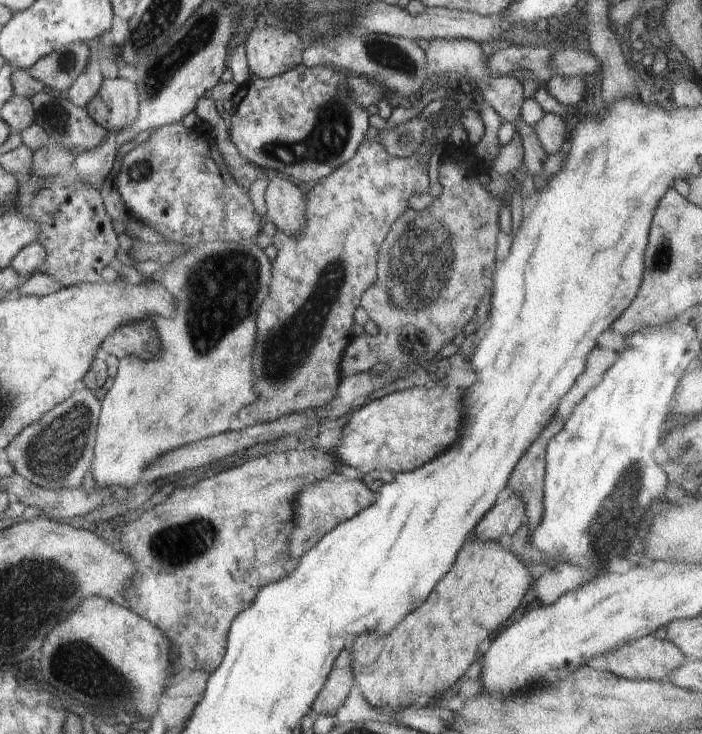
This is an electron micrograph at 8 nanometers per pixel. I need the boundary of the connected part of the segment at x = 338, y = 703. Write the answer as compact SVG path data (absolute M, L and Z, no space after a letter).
M345 647L338 654L338 658L336 658L336 662L332 666L332 671L326 678L324 688L318 692L318 696L312 702L311 713L334 716L344 705L355 684L352 654L349 647Z

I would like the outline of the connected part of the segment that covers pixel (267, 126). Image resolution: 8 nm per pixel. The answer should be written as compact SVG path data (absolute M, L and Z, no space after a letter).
M302 63L293 70L270 79L252 77L241 87L229 116L230 140L248 162L264 170L280 173L297 185L323 180L354 156L369 130L369 114L366 108L356 104L346 84L346 71L333 71L322 64L305 66Z

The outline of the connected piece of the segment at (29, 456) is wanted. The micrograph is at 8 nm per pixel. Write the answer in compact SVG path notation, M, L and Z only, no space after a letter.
M82 381L76 384L72 396L68 396L64 403L52 408L47 415L36 420L30 428L24 428L15 440L4 450L6 461L12 464L15 473L20 474L38 487L49 489L57 493L79 492L83 484L84 475L91 470L94 460L94 446L99 420L101 402L92 391L88 390Z

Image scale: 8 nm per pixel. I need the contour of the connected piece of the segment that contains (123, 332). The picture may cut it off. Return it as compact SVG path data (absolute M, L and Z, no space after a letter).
M146 318L118 328L100 342L100 355L113 355L119 360L126 356L136 356L143 360L160 355L160 338L151 320Z

